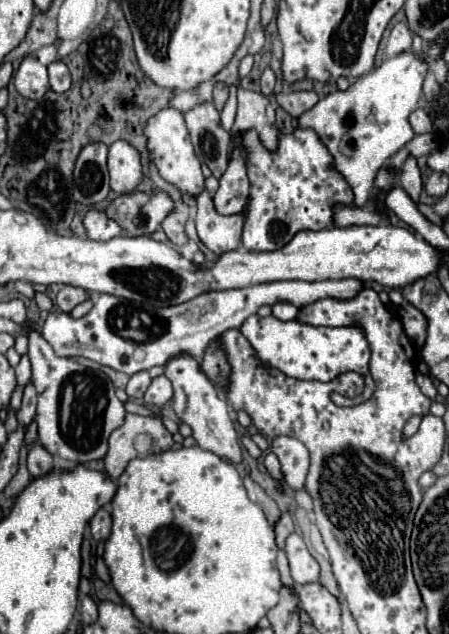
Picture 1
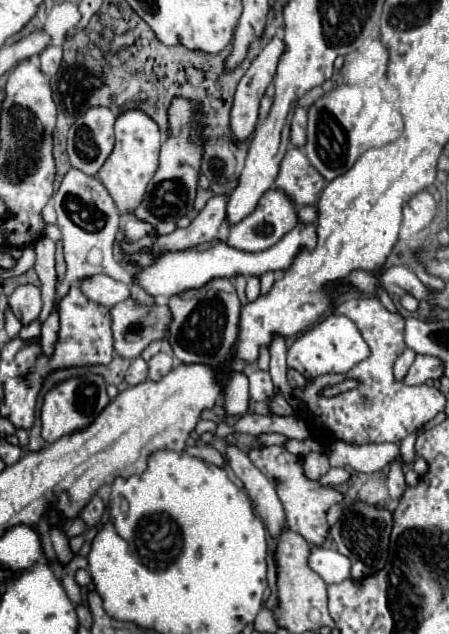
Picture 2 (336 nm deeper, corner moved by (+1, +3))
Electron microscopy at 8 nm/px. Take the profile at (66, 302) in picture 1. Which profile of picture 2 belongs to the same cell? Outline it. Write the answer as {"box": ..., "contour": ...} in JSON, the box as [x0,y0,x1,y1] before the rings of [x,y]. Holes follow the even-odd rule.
{"box":[80,275,130,307],"contour":[[[92,275],[88,279],[82,279],[80,289],[88,299],[94,299],[96,303],[106,307],[114,307],[116,303],[130,297],[130,287],[108,275]]]}

